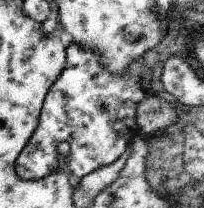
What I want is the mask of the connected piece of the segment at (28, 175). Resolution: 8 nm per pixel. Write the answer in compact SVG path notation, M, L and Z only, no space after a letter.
M72 42L66 48L66 63L67 70L63 69L63 78L54 82L55 90L51 90L51 94L46 94L47 106L42 106L38 128L18 157L17 173L23 179L34 181L59 170L57 146L61 142L70 144L68 165L78 179L110 165L127 150L130 141L141 133L136 121L139 103L155 96L152 70L145 64L143 56L131 62L125 73L115 77L100 63L100 56L95 51Z

